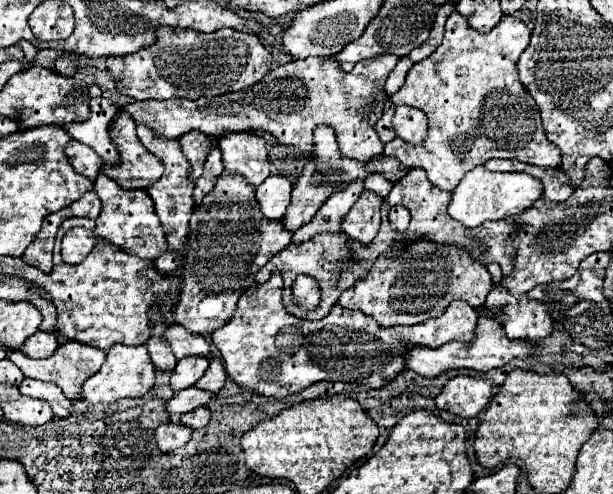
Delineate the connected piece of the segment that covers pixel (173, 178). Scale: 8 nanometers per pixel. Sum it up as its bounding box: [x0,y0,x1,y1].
[137,125,193,249]

